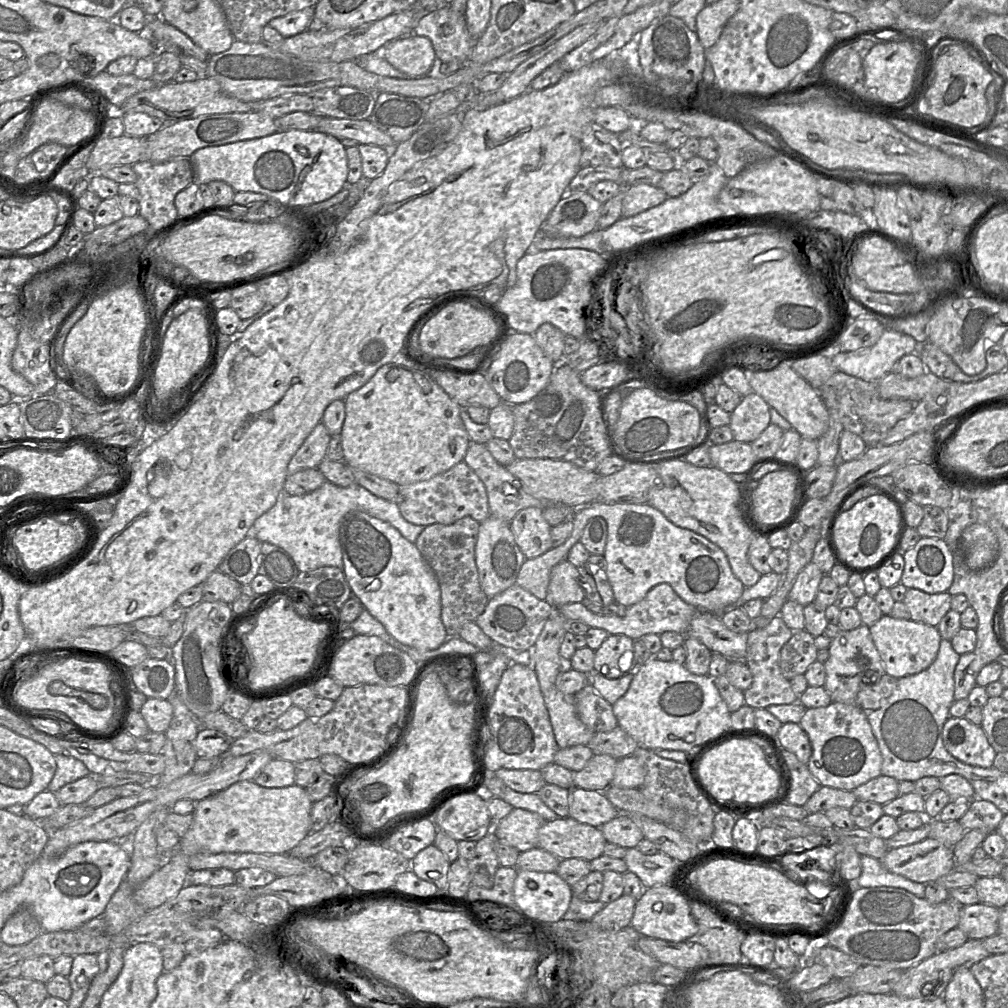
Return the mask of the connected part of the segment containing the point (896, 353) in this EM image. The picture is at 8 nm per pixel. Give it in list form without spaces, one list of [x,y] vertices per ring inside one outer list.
[[[885,329],[878,342],[855,351],[827,355],[836,371],[863,379],[878,382],[904,355],[915,351],[916,340],[905,333]]]

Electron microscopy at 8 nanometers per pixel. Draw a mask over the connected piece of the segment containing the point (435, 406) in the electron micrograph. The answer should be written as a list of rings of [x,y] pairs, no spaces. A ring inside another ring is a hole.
[[[388,363],[345,399],[345,419],[340,432],[344,462],[398,485],[429,480],[462,462],[470,444],[460,412],[462,408],[431,378],[403,366]]]

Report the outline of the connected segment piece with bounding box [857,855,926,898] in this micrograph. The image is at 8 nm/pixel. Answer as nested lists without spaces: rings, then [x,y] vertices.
[[[861,855],[860,860],[862,872],[857,879],[857,886],[863,888],[902,888],[919,898],[925,898],[926,885],[924,883],[914,882],[904,876],[890,872],[883,866],[881,861],[875,857]]]

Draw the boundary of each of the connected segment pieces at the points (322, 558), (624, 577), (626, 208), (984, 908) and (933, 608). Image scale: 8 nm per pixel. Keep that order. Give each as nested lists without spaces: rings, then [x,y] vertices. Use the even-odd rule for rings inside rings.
[[[325,481],[318,489],[303,495],[281,493],[276,503],[249,529],[249,535],[261,542],[268,542],[283,548],[292,557],[300,572],[323,566],[343,569],[339,531],[342,519],[352,511],[362,511],[395,527],[411,543],[415,543],[424,526],[411,524],[400,513],[395,502],[377,497],[366,488],[353,484],[340,487]]]
[[[593,502],[575,510],[571,519],[573,529],[568,539],[539,557],[525,559],[516,584],[539,600],[546,601],[552,568],[567,559],[570,549],[579,542],[588,521],[594,517],[602,517],[607,523],[605,573],[615,603],[629,607],[641,601],[653,587],[666,583],[699,612],[721,616],[726,610],[736,608],[734,604],[741,597],[744,585],[734,575],[724,551],[704,536],[674,525],[649,504]]]
[[[636,184],[624,187],[625,196],[622,202],[622,217],[635,216],[663,203],[667,194],[658,186]]]
[[[976,903],[963,906],[958,928],[968,939],[984,940],[998,934],[1000,909],[992,905]]]
[[[908,588],[903,599],[910,619],[937,627],[942,617],[951,609],[952,595],[949,592],[926,593]]]

